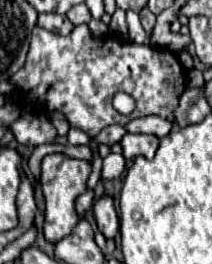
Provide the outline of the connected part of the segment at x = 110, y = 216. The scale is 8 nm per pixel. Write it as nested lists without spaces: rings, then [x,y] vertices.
[[[103,195],[93,203],[93,215],[95,215],[95,221],[97,221],[97,229],[107,239],[117,235],[119,221],[117,221],[117,213],[115,213],[115,207],[113,207],[113,199],[109,195]]]

